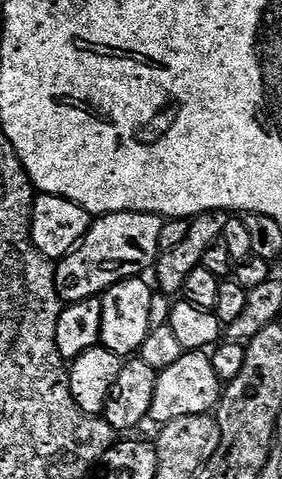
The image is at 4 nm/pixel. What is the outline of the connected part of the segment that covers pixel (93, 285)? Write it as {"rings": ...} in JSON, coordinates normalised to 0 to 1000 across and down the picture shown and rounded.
{"rings":[[[394,443],[390,449],[344,453],[312,476],[284,507],[195,557],[195,605],[216,633],[230,637],[284,633],[305,624],[351,620],[418,591],[418,587],[486,582],[550,557],[574,530],[574,489],[585,457],[528,443]]]}

